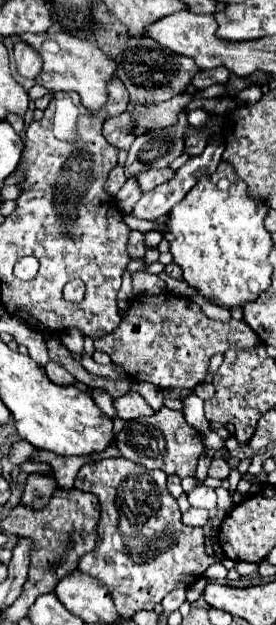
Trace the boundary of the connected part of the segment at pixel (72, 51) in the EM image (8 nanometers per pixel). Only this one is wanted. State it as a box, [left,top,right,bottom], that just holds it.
[21,30,115,114]

